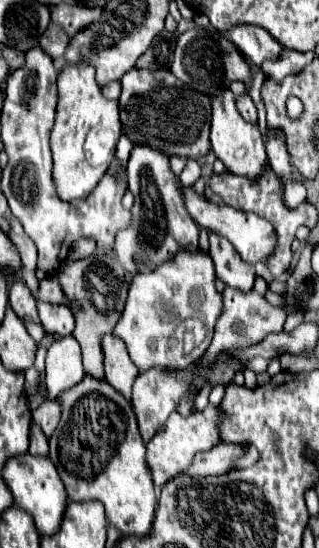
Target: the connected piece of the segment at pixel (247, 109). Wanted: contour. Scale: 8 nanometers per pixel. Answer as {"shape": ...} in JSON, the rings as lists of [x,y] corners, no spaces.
{"shape":[[[246,95],[246,97],[242,97],[242,99],[238,99],[238,97],[236,97],[236,103],[240,105],[238,109],[242,111],[242,115],[244,115],[244,117],[246,117],[248,121],[254,121],[254,123],[258,121],[258,113],[256,113],[256,105],[254,105],[254,101],[252,101],[252,99],[248,97],[248,95]]]}

